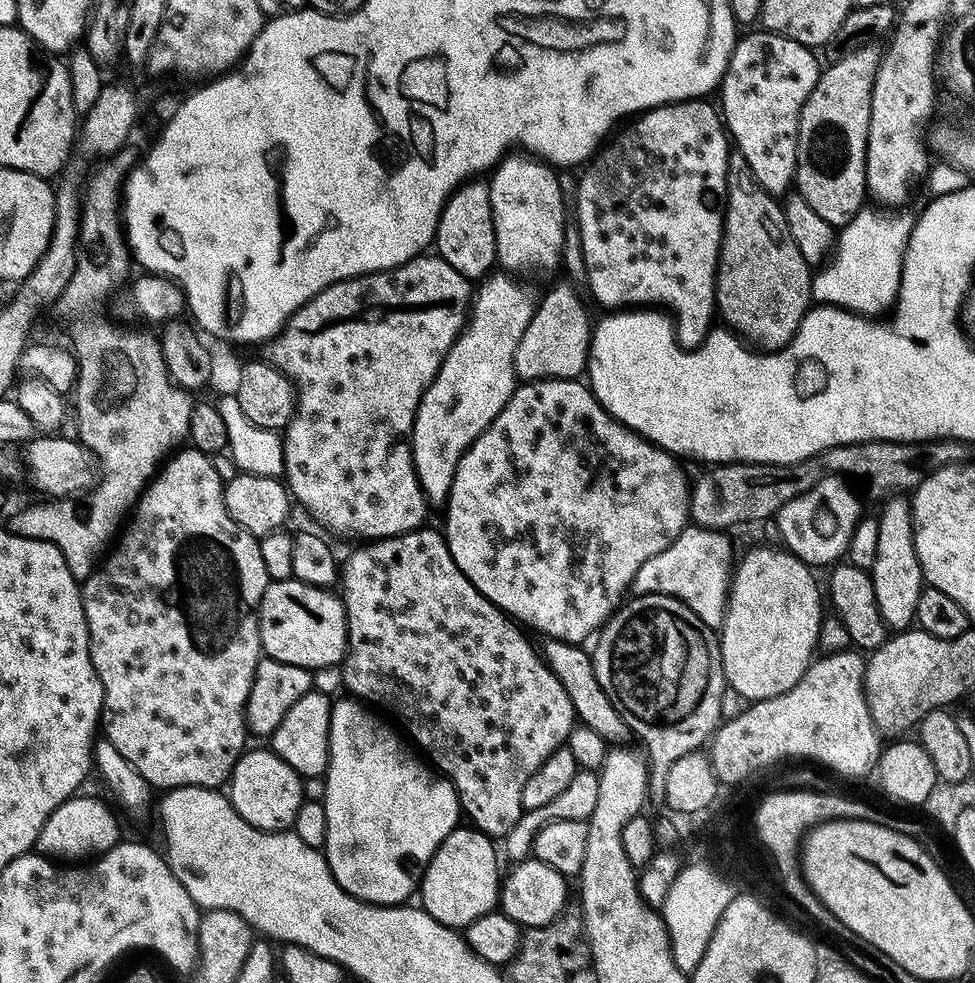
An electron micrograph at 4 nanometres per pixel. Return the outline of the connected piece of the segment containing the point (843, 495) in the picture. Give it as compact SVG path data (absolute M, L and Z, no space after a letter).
M827 476L806 494L788 502L774 518L785 548L811 567L833 565L848 551L849 540L862 518L862 512L859 500L847 484L843 477Z

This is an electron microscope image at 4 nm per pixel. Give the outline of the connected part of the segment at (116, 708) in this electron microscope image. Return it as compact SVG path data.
M191 446L177 451L152 477L140 499L136 501L134 511L126 527L119 533L114 547L103 557L96 571L89 574L82 584L90 662L94 662L94 670L104 687L103 739L111 742L114 750L118 750L118 754L122 754L122 758L126 758L126 762L130 762L130 766L134 766L134 770L138 770L138 774L142 774L142 778L146 778L146 782L150 782L156 790L186 786L219 789L231 777L238 758L246 750L244 739L249 739L250 736L248 725L244 722L244 707L250 698L250 686L254 682L256 667L262 659L260 603L270 581L266 562L262 562L260 540L251 536L242 526L238 526L230 510L226 510L226 480L225 477L220 477L216 462L213 457Z

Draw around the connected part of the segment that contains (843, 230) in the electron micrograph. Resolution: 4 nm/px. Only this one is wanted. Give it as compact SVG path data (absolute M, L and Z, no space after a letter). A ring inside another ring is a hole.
M875 207L867 208L839 229L834 255L812 277L812 298L817 305L833 304L859 316L876 318L895 305L914 216L904 212L908 210L893 211L896 213L890 216Z

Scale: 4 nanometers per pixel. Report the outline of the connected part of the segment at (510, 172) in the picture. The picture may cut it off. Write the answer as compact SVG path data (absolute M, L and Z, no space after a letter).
M531 154L512 155L505 155L500 163L491 169L492 180L487 181L499 267L512 274L528 272L531 268L536 272L559 269L566 227L566 193L560 185L557 169Z

